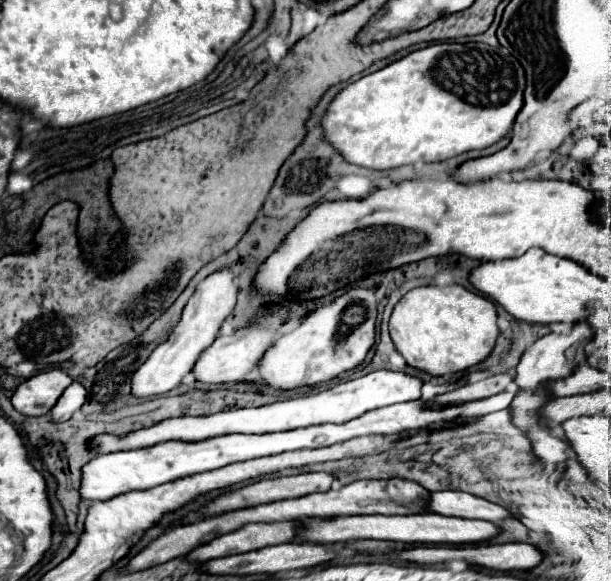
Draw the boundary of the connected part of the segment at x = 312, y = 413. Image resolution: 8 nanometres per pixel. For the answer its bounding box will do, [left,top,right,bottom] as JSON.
[93,370,423,454]

